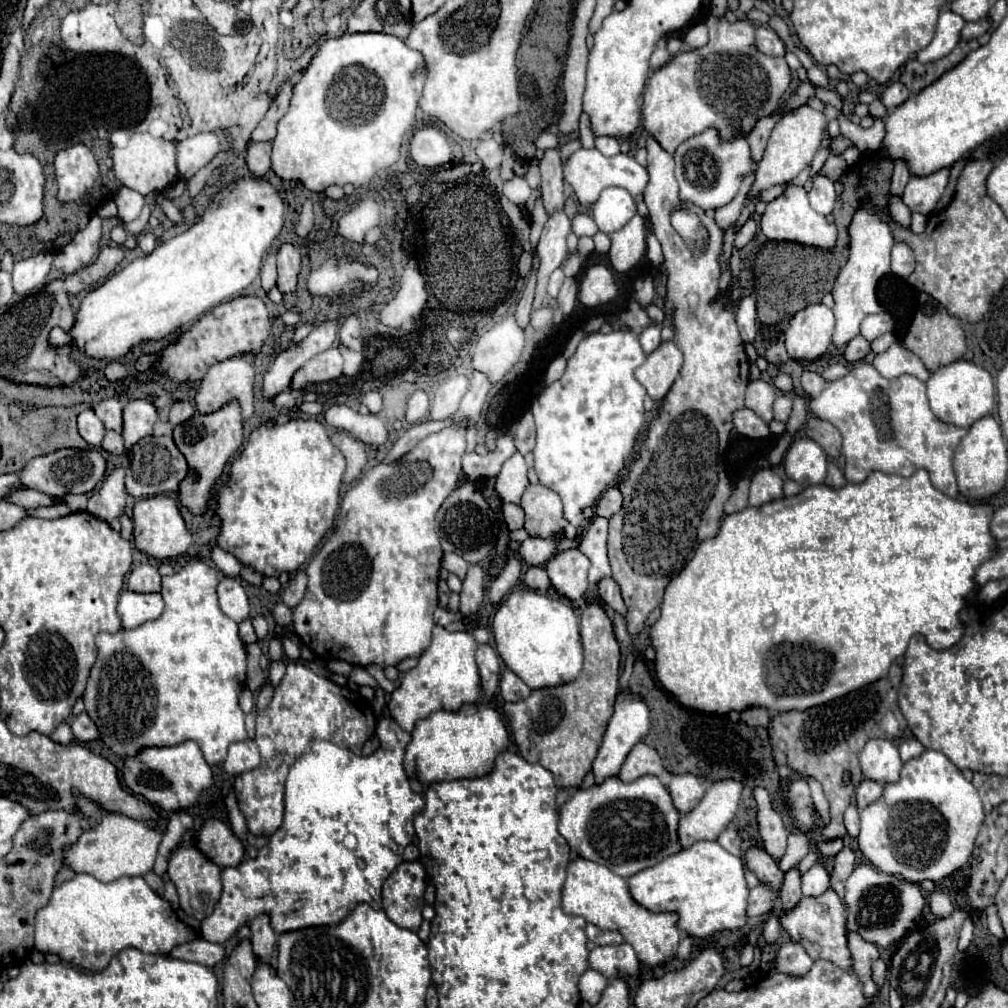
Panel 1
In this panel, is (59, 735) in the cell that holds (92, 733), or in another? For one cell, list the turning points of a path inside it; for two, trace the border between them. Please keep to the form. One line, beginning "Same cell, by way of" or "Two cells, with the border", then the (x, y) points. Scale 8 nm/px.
Two cells, with the border (70, 724), (75, 741)

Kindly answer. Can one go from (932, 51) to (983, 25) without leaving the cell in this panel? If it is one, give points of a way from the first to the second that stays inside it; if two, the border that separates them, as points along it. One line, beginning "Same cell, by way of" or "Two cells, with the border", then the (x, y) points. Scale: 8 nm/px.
Two cells, with the border (960, 40), (960, 32), (963, 30), (963, 27), (965, 26), (966, 22)

